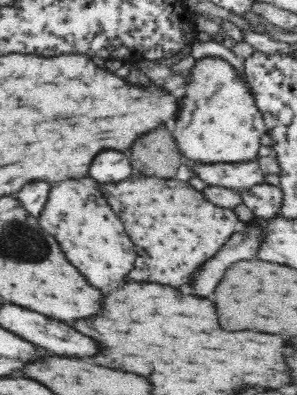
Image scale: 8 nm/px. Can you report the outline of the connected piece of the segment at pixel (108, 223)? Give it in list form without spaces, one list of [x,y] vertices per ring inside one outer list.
[[[92,177],[64,179],[56,187],[52,187],[37,221],[62,243],[66,257],[96,287],[102,287],[108,281],[120,281],[124,279],[124,275],[128,275],[130,269],[134,269],[136,249],[128,239],[120,217],[110,209],[98,181]]]

